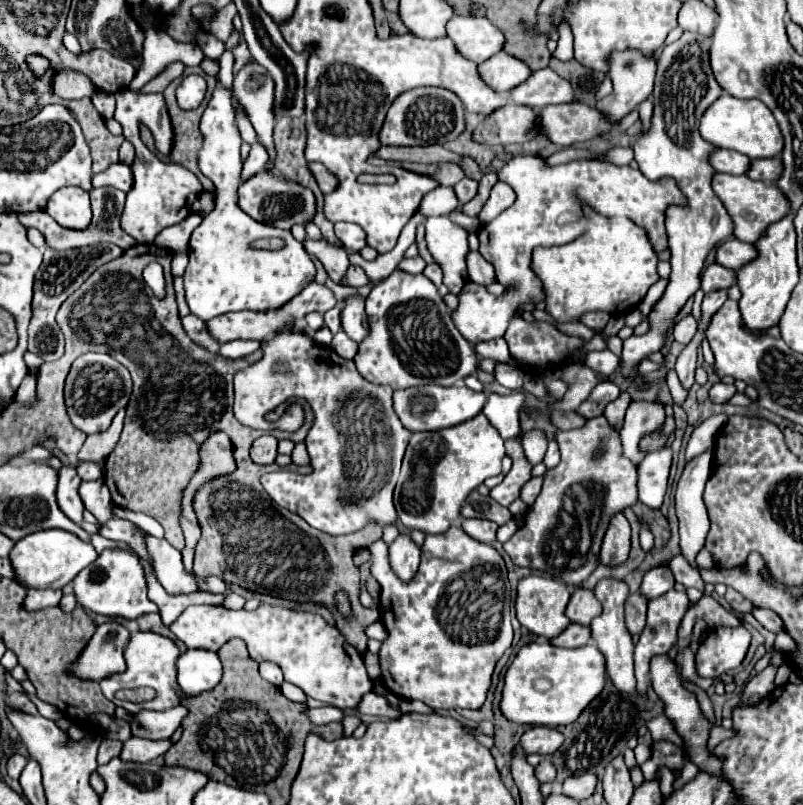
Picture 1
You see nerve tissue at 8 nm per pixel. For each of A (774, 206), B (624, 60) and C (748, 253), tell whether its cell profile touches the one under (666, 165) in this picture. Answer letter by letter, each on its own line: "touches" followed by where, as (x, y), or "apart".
A: touches (722, 204)
B: touches (654, 76)
C: touches (721, 241)

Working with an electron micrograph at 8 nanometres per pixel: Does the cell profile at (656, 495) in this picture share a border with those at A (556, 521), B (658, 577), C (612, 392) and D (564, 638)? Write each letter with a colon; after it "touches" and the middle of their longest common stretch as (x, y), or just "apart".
A: touches (636, 483)
B: apart
C: apart
D: apart

